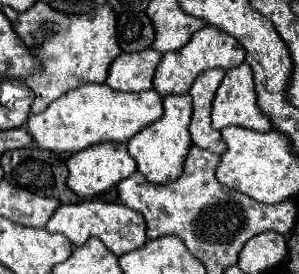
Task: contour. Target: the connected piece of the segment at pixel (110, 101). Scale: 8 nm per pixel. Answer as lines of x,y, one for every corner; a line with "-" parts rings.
87,83
55,99
43,113
29,115
27,131
41,149
49,149
53,153
77,153
103,141
125,143
129,137
133,137
133,133
157,121
161,115
161,95
155,89
141,93
123,93
111,89
105,83

